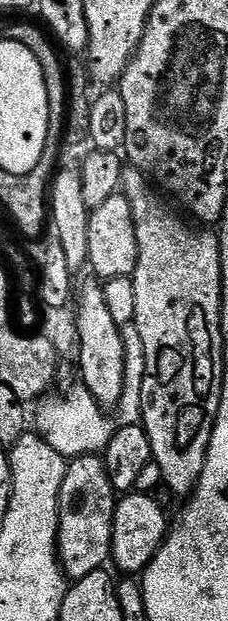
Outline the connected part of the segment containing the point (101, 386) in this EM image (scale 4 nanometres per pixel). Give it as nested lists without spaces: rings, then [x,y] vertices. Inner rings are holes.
[[[90,277],[82,288],[77,288],[76,302],[72,310],[77,331],[76,356],[78,355],[78,371],[82,374],[81,386],[86,387],[90,396],[103,409],[117,408],[122,400],[122,389],[128,377],[126,343],[122,340],[123,328],[118,327],[116,321],[112,321],[108,305],[104,302],[102,283],[97,278]]]

